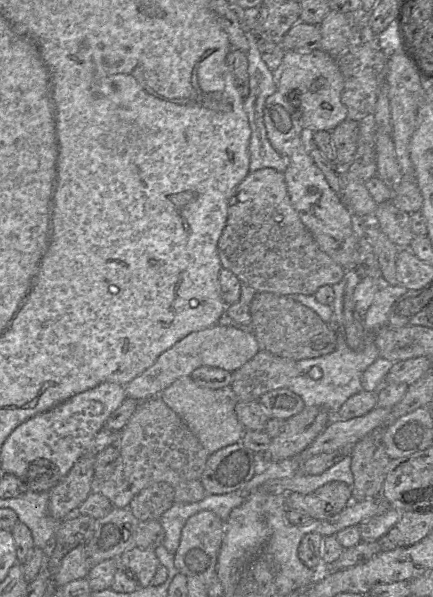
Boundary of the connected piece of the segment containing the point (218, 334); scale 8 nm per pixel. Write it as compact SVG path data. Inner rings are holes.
M220 324L191 332L164 351L152 366L126 384L124 386L125 394L126 397L136 400L146 400L159 396L177 379L190 376L195 369L201 366L218 367L233 373L251 360L259 351L261 351L260 346L253 332Z

